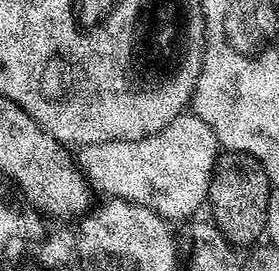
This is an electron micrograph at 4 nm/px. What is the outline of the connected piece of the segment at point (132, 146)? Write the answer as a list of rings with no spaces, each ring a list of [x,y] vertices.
[[[185,111],[172,119],[162,131],[144,139],[108,140],[106,143],[79,146],[74,161],[81,176],[89,180],[96,190],[104,193],[103,196],[150,207],[166,221],[175,223],[192,216],[207,202],[213,168],[219,154],[220,144],[213,129],[196,114]]]

